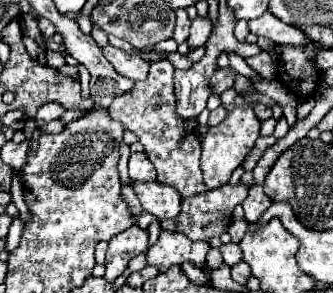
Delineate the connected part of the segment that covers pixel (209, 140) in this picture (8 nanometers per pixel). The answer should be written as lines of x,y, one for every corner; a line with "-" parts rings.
250,105
236,107
234,111
228,113
228,117
220,125
208,129
208,133
202,137
202,173
208,189
222,187
230,181
232,171
244,161
248,151
254,147
254,141
260,135
258,131
260,131
260,121
256,119
254,109

